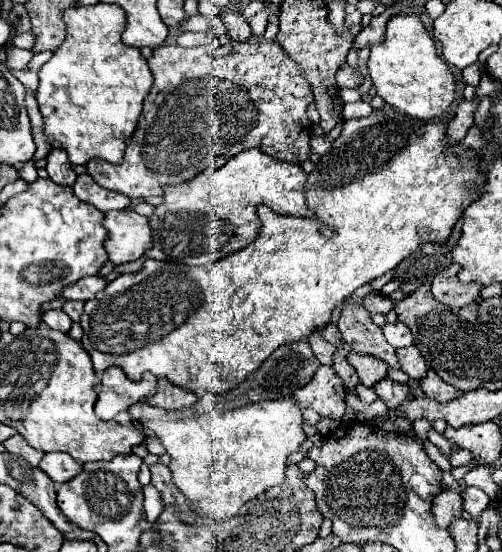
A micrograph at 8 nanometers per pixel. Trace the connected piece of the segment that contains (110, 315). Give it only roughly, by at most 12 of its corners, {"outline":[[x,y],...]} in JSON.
{"outline":[[345,121],[245,249],[85,303],[93,369],[225,393],[485,183],[447,123]]}

